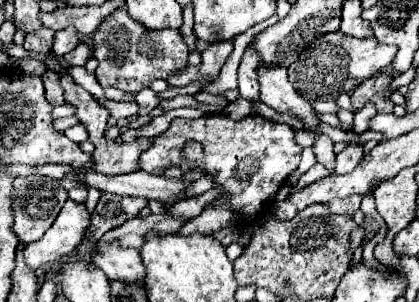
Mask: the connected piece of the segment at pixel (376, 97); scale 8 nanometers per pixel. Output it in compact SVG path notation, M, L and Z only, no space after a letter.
M379 74L373 76L373 80L367 80L367 84L361 84L359 88L355 88L353 96L353 112L357 112L367 100L371 100L377 106L377 112L393 112L393 102L389 100L391 90L389 90L389 82L391 82L391 74Z

